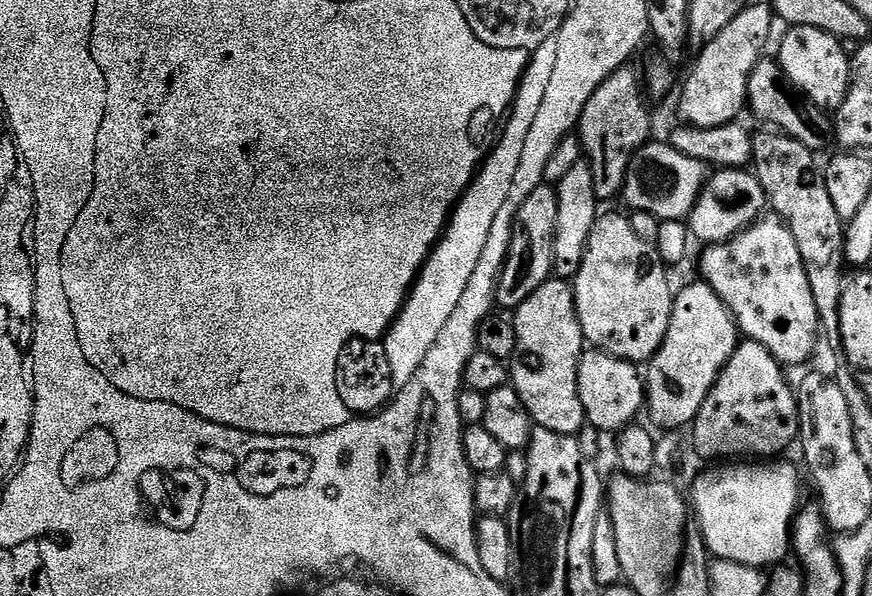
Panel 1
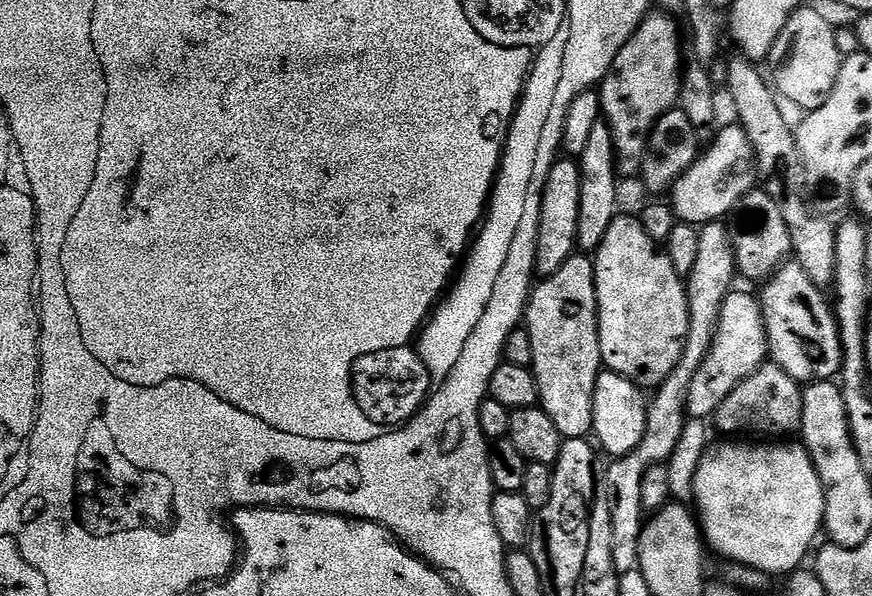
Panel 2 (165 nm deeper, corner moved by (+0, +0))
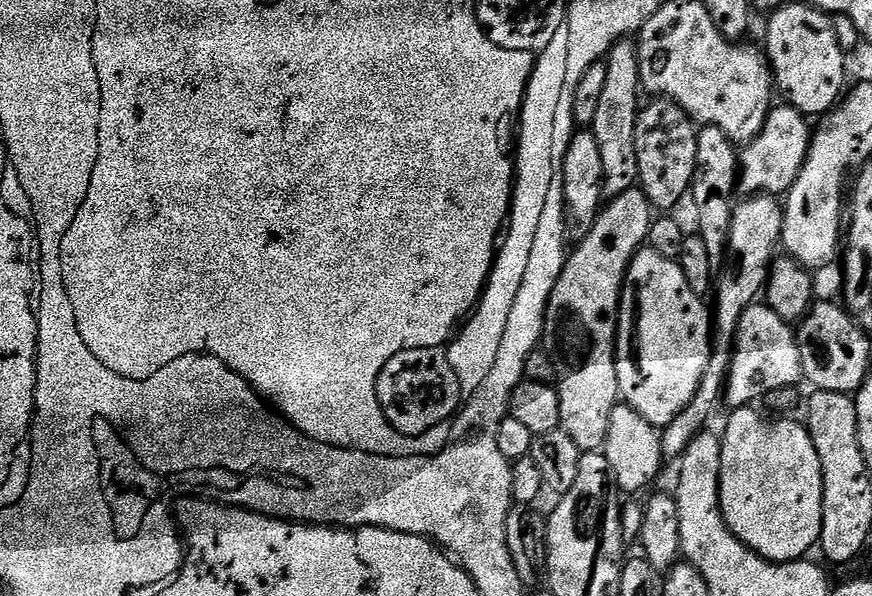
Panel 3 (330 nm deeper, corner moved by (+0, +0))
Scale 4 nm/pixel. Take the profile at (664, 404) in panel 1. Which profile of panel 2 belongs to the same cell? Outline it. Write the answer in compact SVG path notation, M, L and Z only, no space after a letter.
M733 290L728 293L722 306L718 330L710 346L710 354L698 366L694 382L690 382L688 391L687 415L693 420L707 421L715 417L718 406L730 398L730 394L750 374L754 374L765 363L768 356L768 339L764 333L764 316L760 312L760 302L755 295Z

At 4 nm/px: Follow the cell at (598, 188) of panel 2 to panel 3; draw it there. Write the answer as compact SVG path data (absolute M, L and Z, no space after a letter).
M632 38L619 40L608 51L606 57L606 82L599 95L598 110L590 125L594 138L598 138L598 147L602 154L602 174L604 175L604 194L611 198L626 194L626 190L637 187L638 146L634 142L636 123L642 107L642 89L640 86L640 67L638 66L637 41Z

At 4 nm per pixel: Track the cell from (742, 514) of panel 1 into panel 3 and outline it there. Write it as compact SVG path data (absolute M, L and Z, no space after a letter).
M759 407L733 408L727 414L728 421L724 424L724 432L720 436L722 446L722 458L720 459L720 506L721 514L730 531L750 551L756 552L762 559L771 560L774 563L790 563L807 557L811 548L817 547L820 531L822 530L822 506L824 505L824 483L822 482L822 462L818 462L818 450L814 450L814 442L810 438L807 427L792 418L773 418L771 415L763 416Z

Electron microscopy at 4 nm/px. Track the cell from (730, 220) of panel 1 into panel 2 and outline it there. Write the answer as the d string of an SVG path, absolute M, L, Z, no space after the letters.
M754 190L746 194L731 220L730 235L736 271L743 279L745 276L748 280L767 282L783 264L789 263L793 255L790 230L786 230L786 221L782 218L782 210L778 210L778 202L774 202L767 190Z

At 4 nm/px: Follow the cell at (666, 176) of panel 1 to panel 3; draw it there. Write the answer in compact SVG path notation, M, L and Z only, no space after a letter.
M784 102L768 113L762 130L739 153L738 188L744 194L784 194L794 186L812 142L809 117Z

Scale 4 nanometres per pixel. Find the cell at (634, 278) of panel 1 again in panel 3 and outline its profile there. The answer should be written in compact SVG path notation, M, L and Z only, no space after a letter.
M649 246L641 247L640 251L632 257L628 264L628 272L624 275L624 289L620 291L620 313L616 316L616 373L618 374L618 386L623 403L629 404L634 411L642 414L646 422L650 422L656 429L663 430L688 403L694 398L698 390L698 382L702 382L702 374L706 370L706 362L712 353L712 330L714 327L713 317L710 315L710 308L706 305L705 297L694 294L690 290L690 282L686 282L686 274L682 274L679 263L670 257L664 257Z

